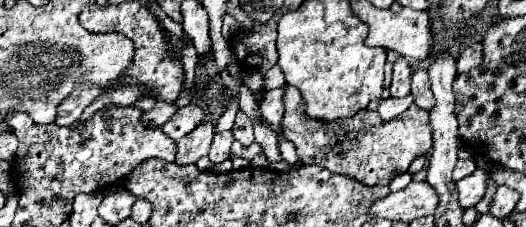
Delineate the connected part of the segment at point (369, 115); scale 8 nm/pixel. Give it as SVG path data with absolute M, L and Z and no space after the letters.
M284 85L284 117L282 135L294 143L302 165L320 165L332 173L352 177L368 187L388 185L394 175L406 173L410 163L420 155L430 155L432 137L428 125L428 113L410 107L392 121L382 121L376 111L358 111L354 117L320 121L304 113L302 95L296 87Z

